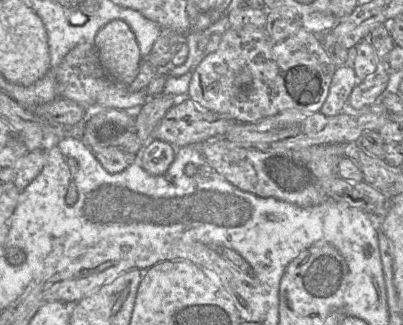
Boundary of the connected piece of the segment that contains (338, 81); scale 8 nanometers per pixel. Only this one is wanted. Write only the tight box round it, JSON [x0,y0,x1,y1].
[320,65,356,116]

